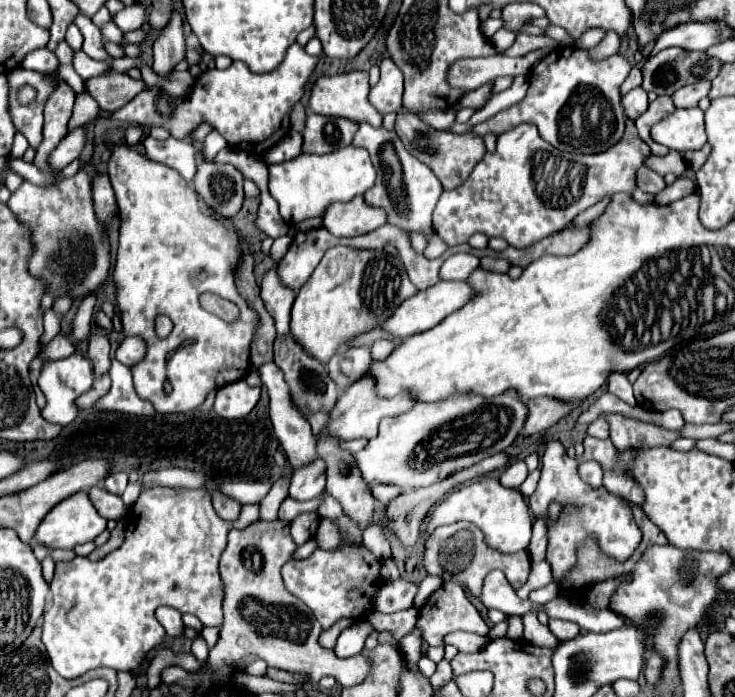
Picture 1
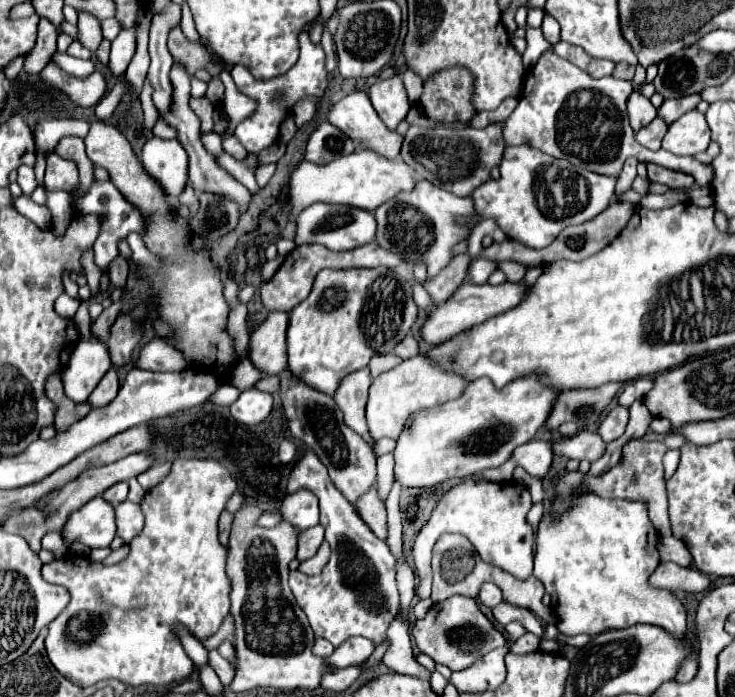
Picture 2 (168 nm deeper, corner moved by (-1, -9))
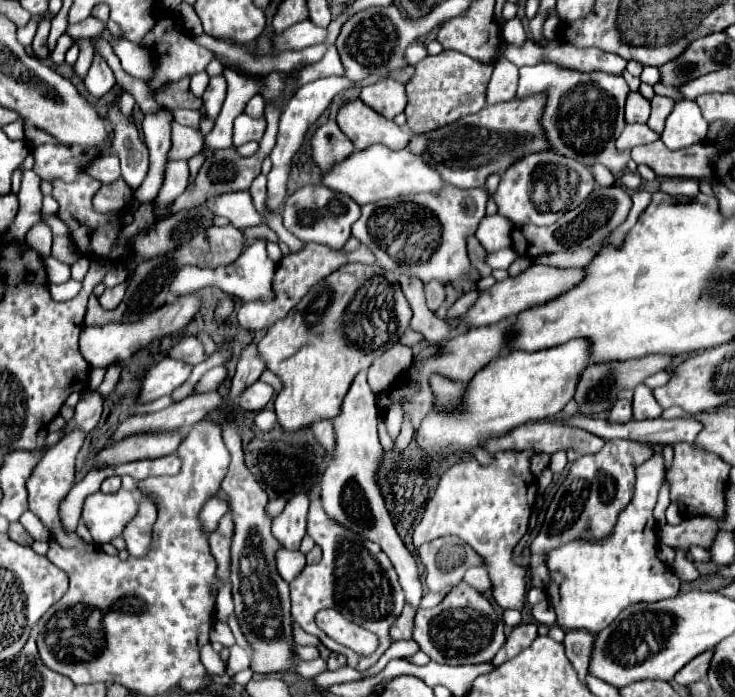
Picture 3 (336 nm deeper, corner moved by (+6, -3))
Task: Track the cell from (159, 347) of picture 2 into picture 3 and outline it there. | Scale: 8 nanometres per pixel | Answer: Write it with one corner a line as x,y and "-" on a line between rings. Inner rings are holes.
183,337
169,349
169,357
183,359
189,365
207,361
207,355
205,355
205,349
203,349
203,343
199,337

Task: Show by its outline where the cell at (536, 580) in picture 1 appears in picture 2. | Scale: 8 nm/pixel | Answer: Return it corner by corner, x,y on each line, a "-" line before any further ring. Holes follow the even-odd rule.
512,621
504,629
508,633
508,643
514,643
518,637
522,637
526,633
526,629
524,629
524,625
520,625
520,621

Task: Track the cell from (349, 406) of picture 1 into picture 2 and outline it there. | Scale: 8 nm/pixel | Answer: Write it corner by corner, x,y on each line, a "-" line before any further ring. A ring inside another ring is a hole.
422,355
402,361
398,367
382,373
380,377
376,377
372,381
368,403
366,403
366,421
368,421
370,437
374,441
378,441
382,437
396,439
400,435
400,431
404,429
404,423
408,421
410,415
414,415
420,409
436,407
436,405
442,405
446,401
460,397
464,387
466,387
466,381
462,377
434,367

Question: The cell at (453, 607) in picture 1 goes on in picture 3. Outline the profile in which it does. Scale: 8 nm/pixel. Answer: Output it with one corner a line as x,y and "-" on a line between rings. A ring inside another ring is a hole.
461,583
437,607
417,609
413,639
417,641
419,649
427,653
435,663
445,665
489,663
501,649
501,643
505,643
505,623
503,619
499,619
491,601
483,593
477,593
467,583

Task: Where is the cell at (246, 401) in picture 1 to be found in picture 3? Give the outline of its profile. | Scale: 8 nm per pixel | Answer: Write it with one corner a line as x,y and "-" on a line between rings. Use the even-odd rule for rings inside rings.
257,381
243,391
243,395
237,399
237,405
245,411
261,411
273,399
273,393
275,391
273,391
271,385

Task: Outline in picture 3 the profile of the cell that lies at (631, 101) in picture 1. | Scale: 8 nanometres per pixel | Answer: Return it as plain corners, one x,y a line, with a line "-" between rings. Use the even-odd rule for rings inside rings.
629,93
625,105
625,121
627,123
647,123
649,119
649,101
641,93

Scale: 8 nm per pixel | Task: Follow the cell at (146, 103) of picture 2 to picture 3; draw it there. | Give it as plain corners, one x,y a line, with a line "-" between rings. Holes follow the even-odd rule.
105,27
103,35
101,35
105,41
109,41
109,45
113,47
113,51
117,53
117,57
121,59
121,65
123,69
133,75
133,77
139,77
139,79
149,79
153,75
153,63
151,63
151,57
147,55
145,49
141,49
139,45
133,45
131,41
125,41
123,37
113,37
109,35
109,29

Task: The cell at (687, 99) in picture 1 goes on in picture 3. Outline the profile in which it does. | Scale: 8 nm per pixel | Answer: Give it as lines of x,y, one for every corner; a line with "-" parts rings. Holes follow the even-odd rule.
655,95
655,97
651,99
651,117
649,117
647,125
649,125
653,131
657,131
659,135
661,135
661,131
663,131
663,127
665,127
667,115
669,115
671,109
673,109
673,103
675,103
673,99
663,97
663,95

